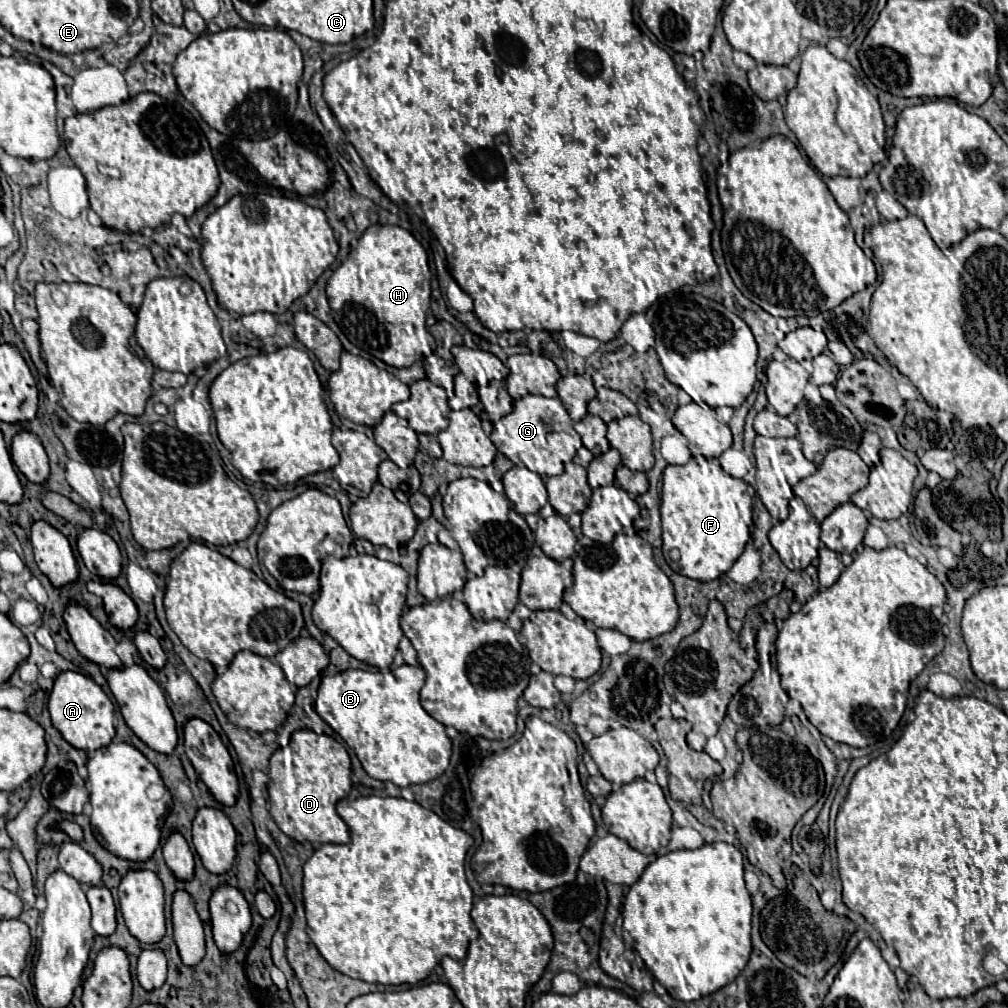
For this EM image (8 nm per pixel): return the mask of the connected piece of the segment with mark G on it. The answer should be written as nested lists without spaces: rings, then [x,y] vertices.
[[[524,395],[512,403],[512,411],[494,423],[490,441],[500,453],[504,453],[514,465],[520,461],[538,475],[560,475],[566,461],[572,461],[582,447],[580,435],[574,431],[574,423],[560,399],[548,399],[544,395]]]

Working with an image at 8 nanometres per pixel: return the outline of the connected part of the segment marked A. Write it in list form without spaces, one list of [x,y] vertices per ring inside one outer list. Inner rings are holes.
[[[64,671],[56,677],[54,689],[48,699],[48,711],[52,725],[62,733],[62,737],[76,749],[82,751],[96,751],[106,747],[114,739],[114,707],[112,701],[106,697],[106,693],[100,689],[100,685],[94,683],[94,679]]]

